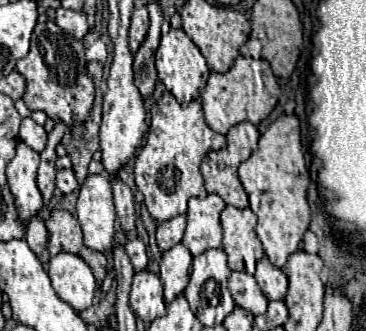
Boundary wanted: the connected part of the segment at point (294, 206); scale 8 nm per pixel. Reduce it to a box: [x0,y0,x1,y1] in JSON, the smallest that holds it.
[239,115,309,269]

